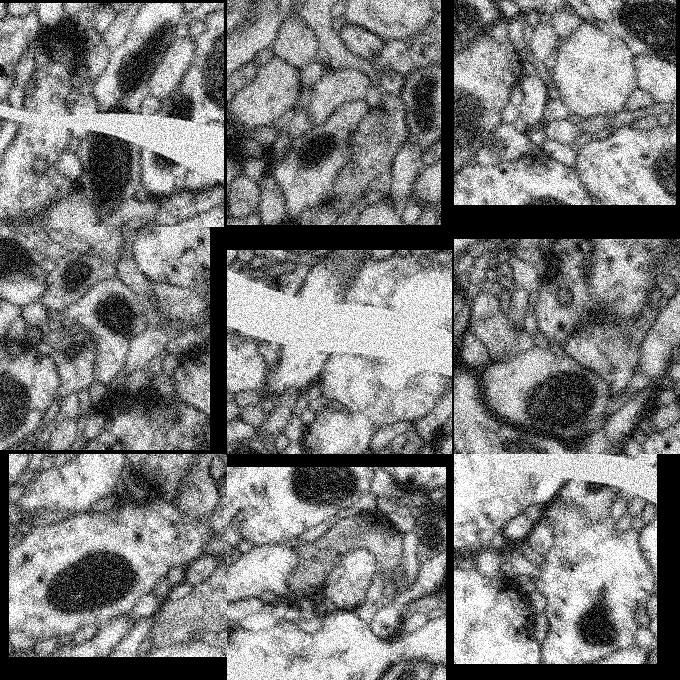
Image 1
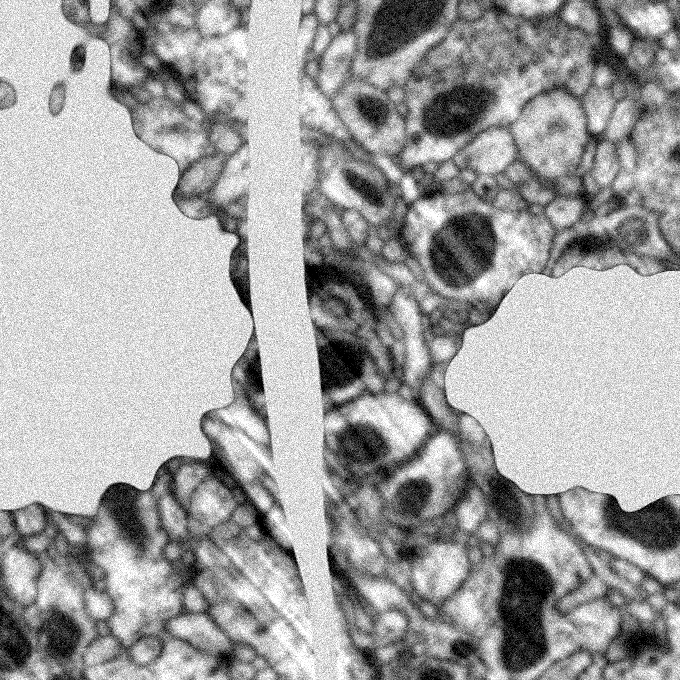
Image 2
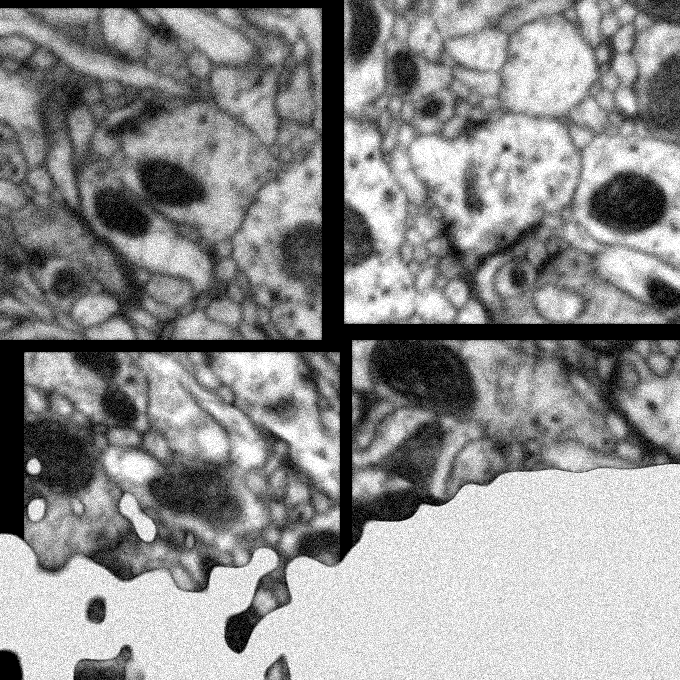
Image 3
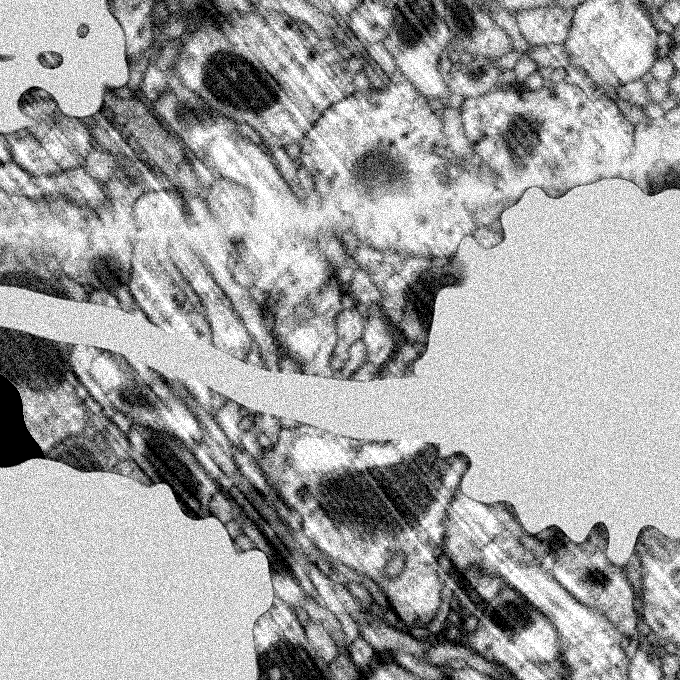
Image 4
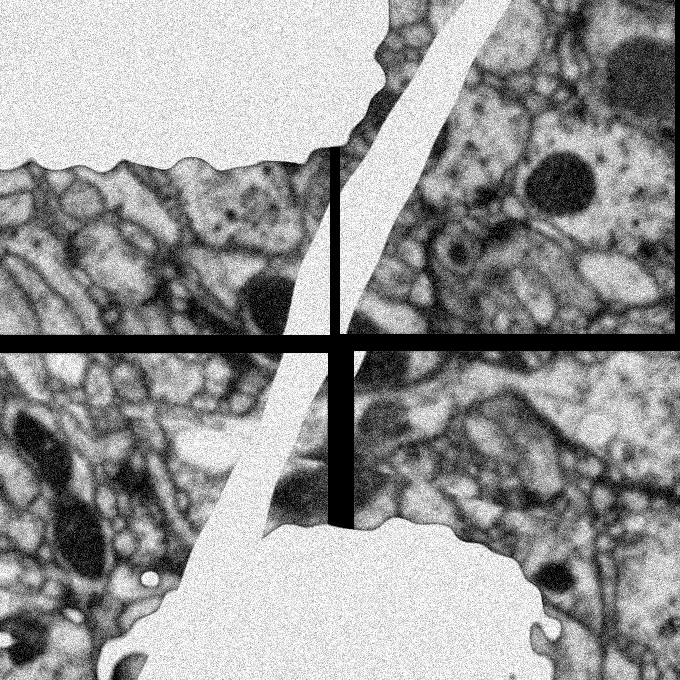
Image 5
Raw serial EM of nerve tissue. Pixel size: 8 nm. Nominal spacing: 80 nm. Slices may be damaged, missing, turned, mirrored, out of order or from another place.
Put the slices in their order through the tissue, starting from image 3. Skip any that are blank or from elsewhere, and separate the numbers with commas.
3, 4, 5, 1, 2

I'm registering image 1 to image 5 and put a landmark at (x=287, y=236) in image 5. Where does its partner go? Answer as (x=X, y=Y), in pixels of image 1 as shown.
(x=550, y=327)

